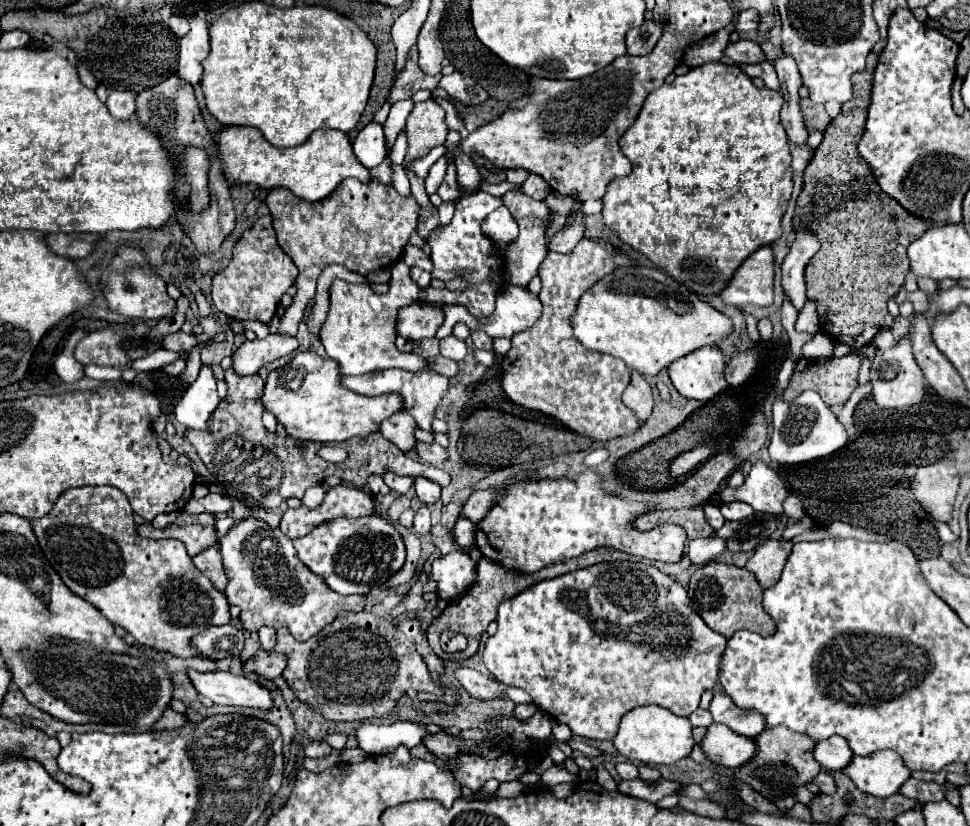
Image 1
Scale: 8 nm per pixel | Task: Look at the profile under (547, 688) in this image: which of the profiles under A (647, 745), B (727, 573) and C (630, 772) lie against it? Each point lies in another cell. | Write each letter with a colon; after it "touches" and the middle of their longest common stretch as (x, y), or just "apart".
A: touches (646, 705)
B: touches (701, 616)
C: apart

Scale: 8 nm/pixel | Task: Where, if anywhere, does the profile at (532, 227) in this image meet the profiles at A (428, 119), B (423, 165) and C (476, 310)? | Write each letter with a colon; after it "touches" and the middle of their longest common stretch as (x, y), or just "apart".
A: apart
B: apart
C: touches (502, 269)

